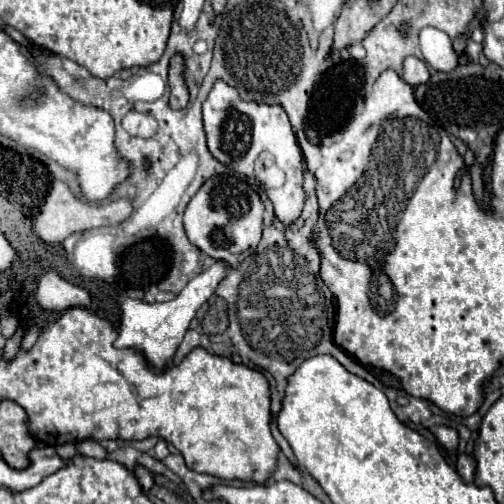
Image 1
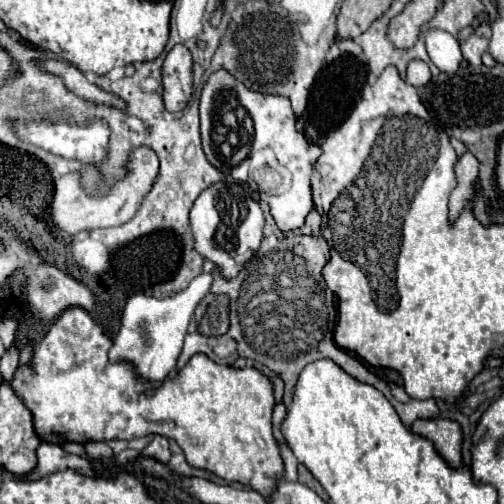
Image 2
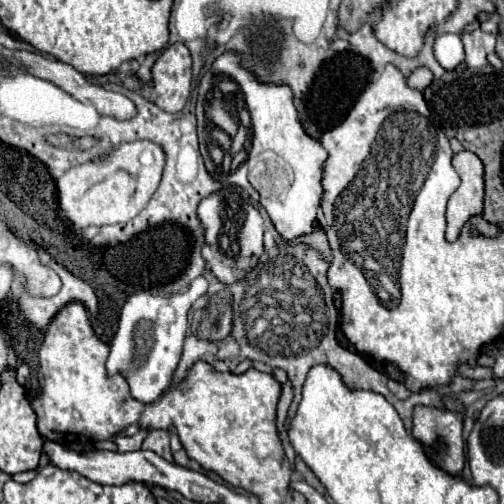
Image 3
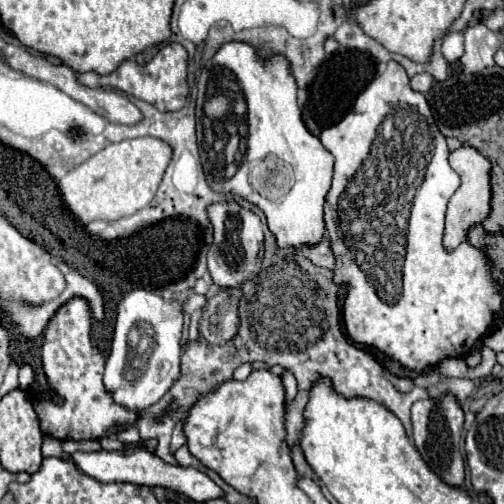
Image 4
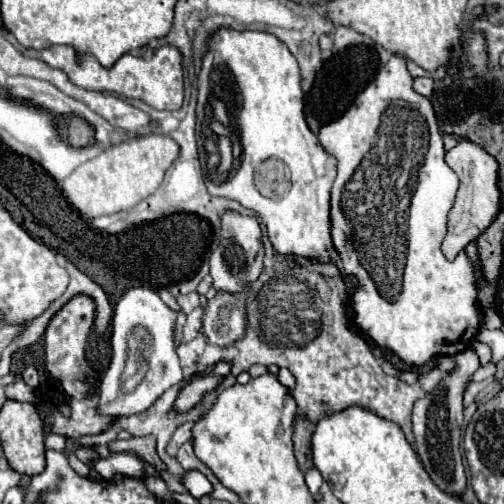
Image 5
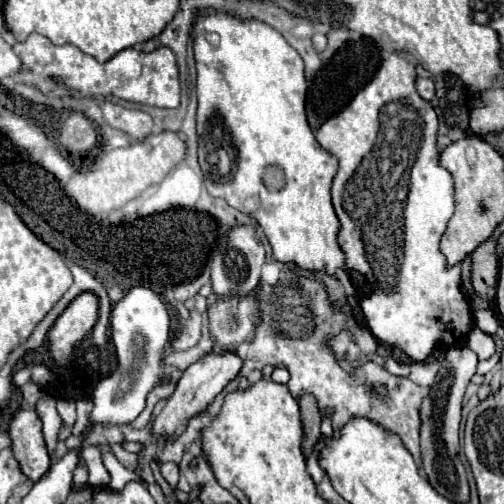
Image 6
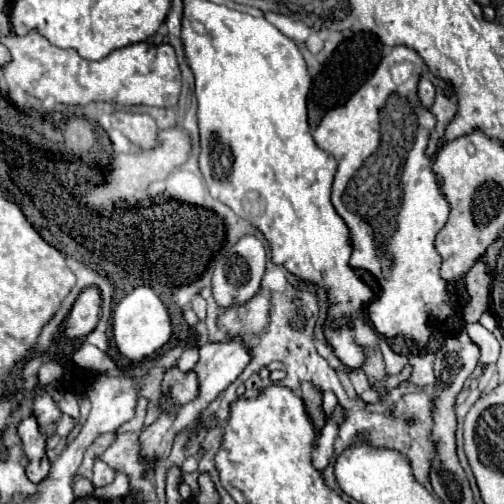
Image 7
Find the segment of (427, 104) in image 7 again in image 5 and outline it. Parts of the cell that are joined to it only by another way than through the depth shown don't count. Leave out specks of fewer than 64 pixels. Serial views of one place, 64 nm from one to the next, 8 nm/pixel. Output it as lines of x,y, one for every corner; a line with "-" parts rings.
428,76
426,78
414,78
414,90
422,96
432,96
432,92
434,92
432,78
428,78

